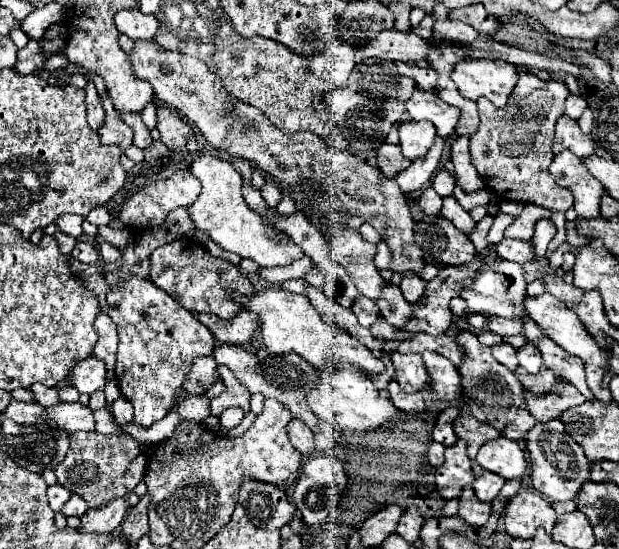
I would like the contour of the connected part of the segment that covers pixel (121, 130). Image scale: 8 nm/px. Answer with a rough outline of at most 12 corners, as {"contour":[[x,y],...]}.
{"contour":[[103,80],[93,84],[107,112],[99,130],[101,142],[127,150],[133,144],[133,130],[119,118]]}

